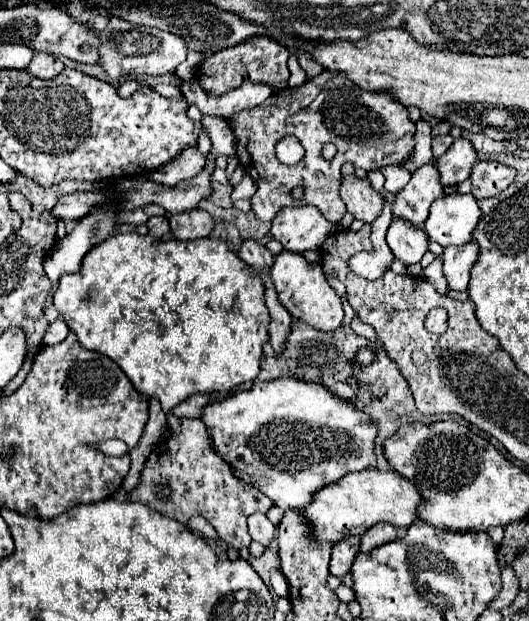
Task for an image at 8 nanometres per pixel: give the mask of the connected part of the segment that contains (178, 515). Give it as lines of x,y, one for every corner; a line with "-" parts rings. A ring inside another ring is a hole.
180,418
180,432
174,436
168,434
158,442
144,464
140,484
130,492
130,500
146,504
178,522
188,522
192,516
204,516
218,536
234,550
250,546
252,538
246,528
248,516
254,512
268,512
274,504
266,494
232,474
230,464
216,454
206,424
200,418
-
148,478
158,478
160,484
166,482
172,488
172,500
164,502
156,496
148,498

